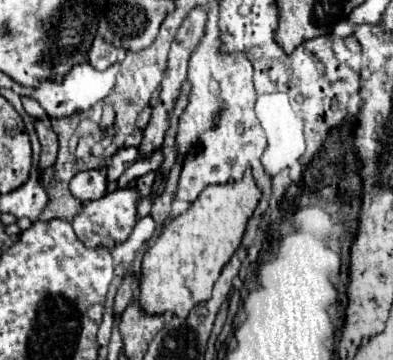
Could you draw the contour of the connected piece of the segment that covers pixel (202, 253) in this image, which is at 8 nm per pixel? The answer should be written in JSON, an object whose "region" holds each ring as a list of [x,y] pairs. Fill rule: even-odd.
{"region":[[[247,169],[239,181],[207,187],[185,213],[171,219],[143,257],[143,279],[139,285],[139,305],[143,311],[151,315],[169,311],[185,319],[197,303],[207,301],[223,267],[241,245],[259,199],[261,189],[253,179],[251,169]]]}

